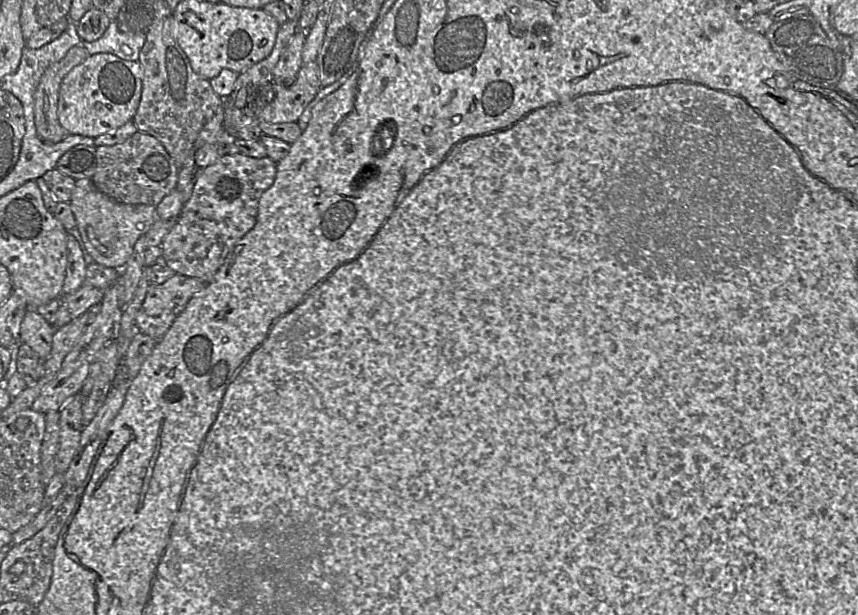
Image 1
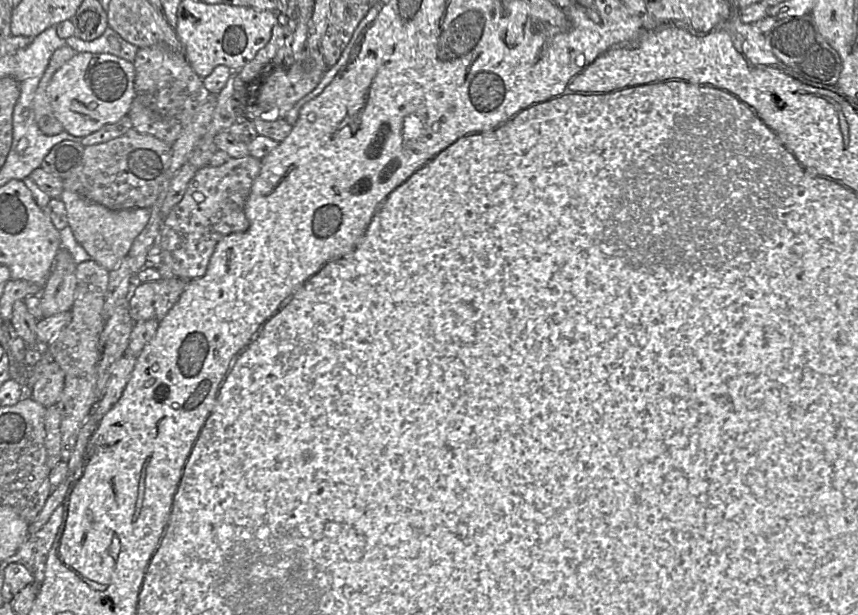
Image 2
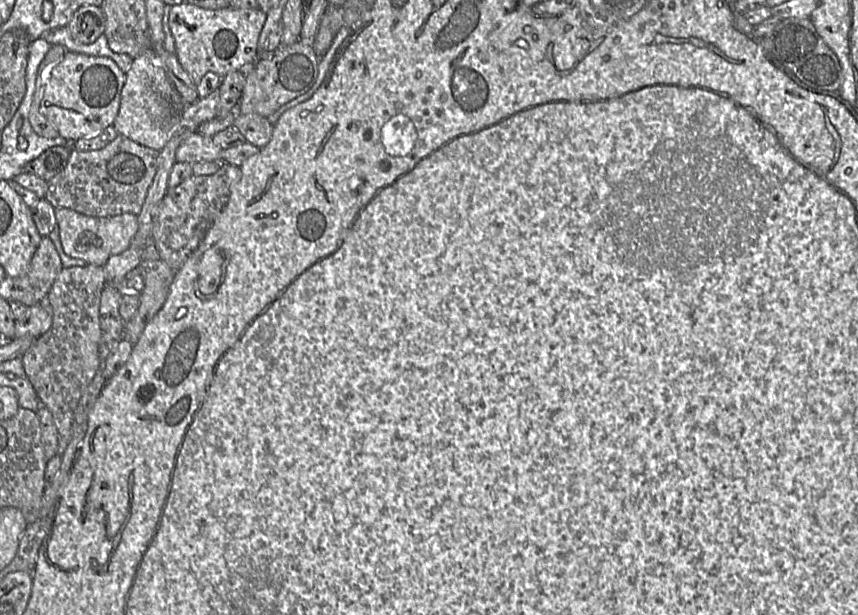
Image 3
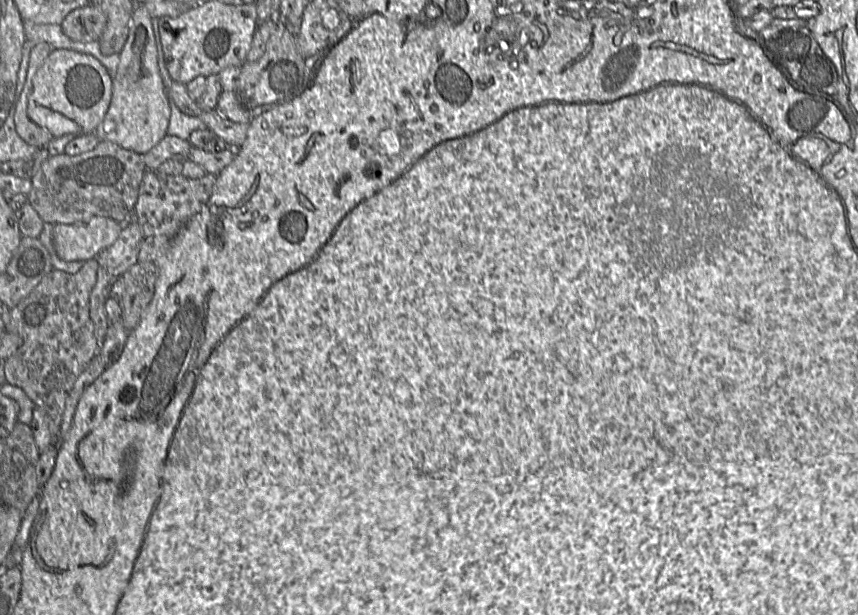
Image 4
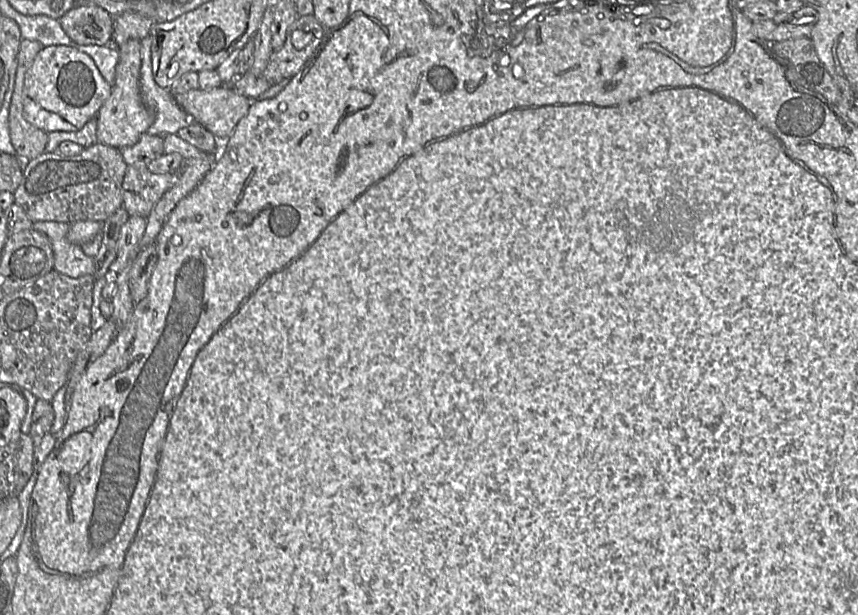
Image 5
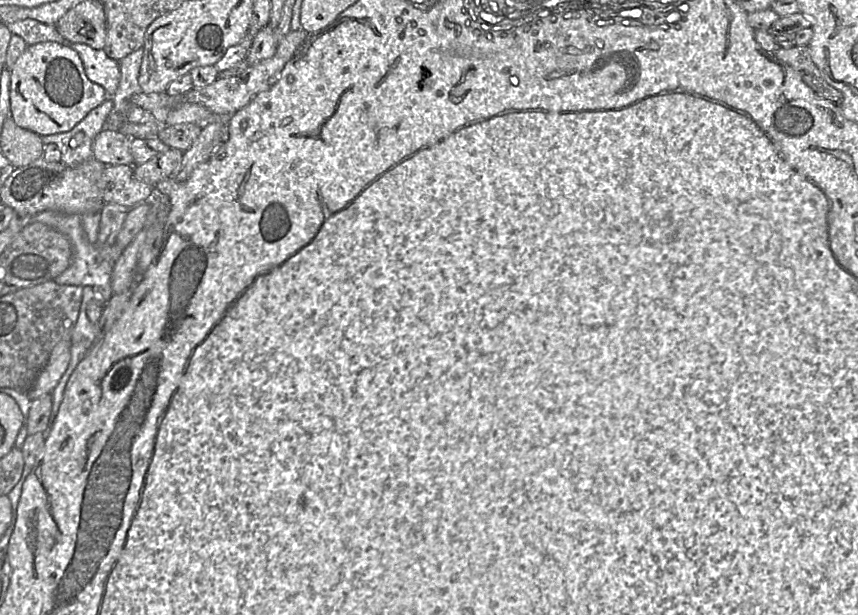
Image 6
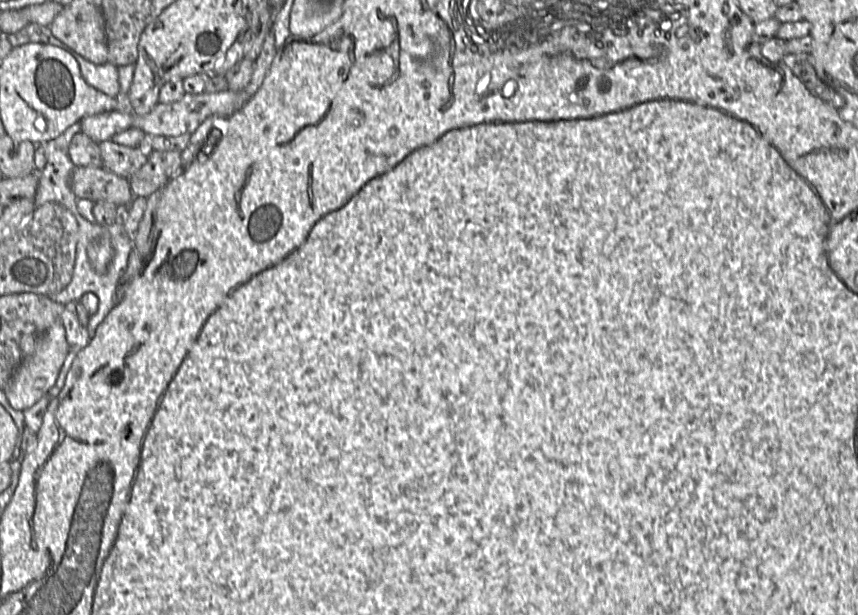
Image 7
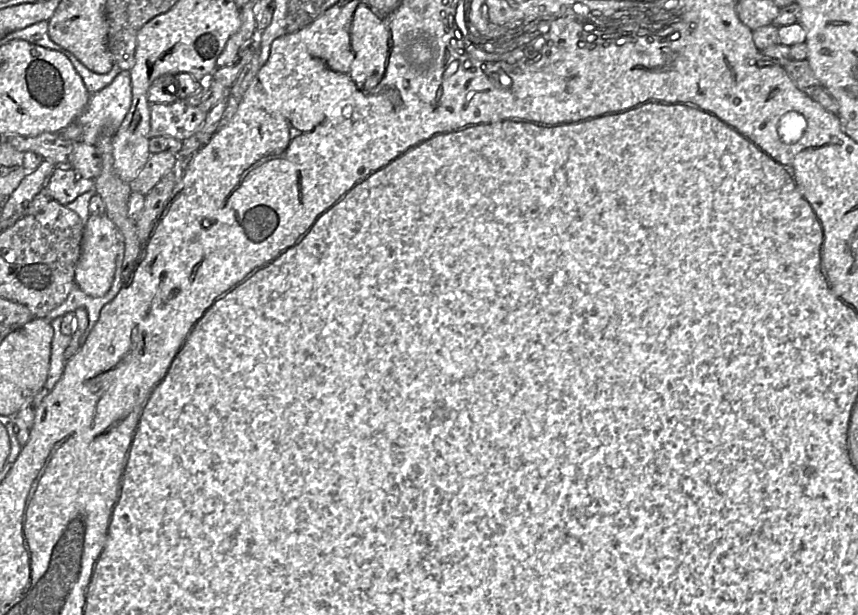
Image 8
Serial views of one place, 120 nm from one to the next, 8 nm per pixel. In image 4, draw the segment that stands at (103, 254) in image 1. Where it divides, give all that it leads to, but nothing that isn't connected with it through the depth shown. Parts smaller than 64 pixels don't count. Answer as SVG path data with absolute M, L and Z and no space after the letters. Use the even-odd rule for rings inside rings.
M101 216L92 217L87 222L55 224L56 252L65 261L95 259L117 240L124 224Z

